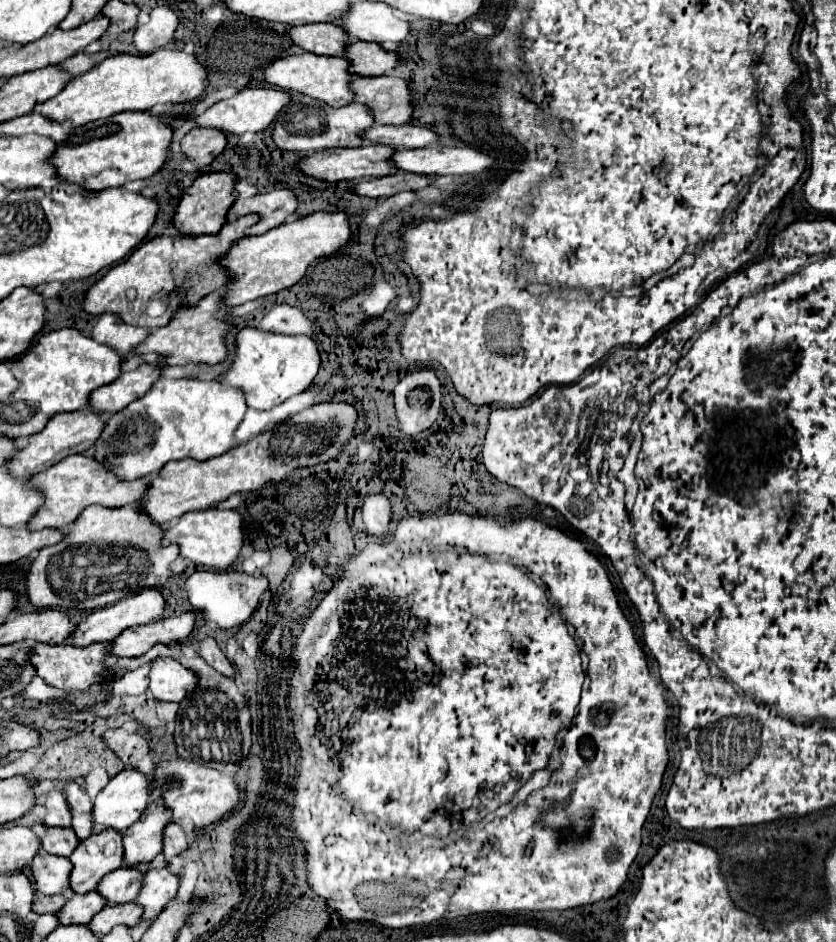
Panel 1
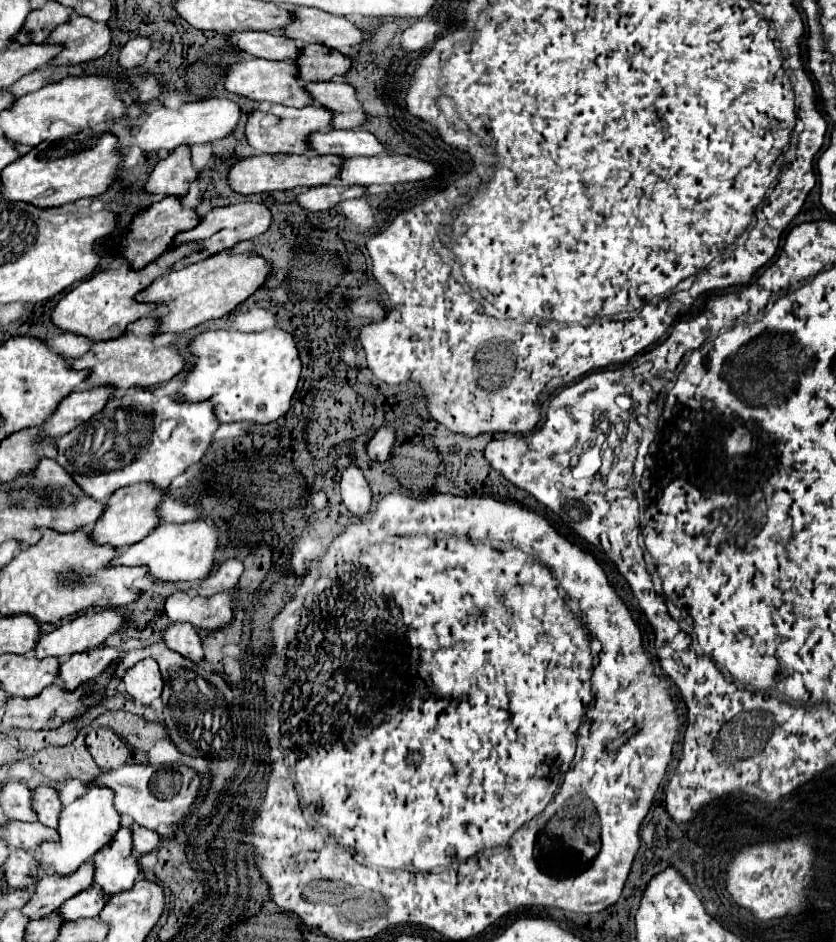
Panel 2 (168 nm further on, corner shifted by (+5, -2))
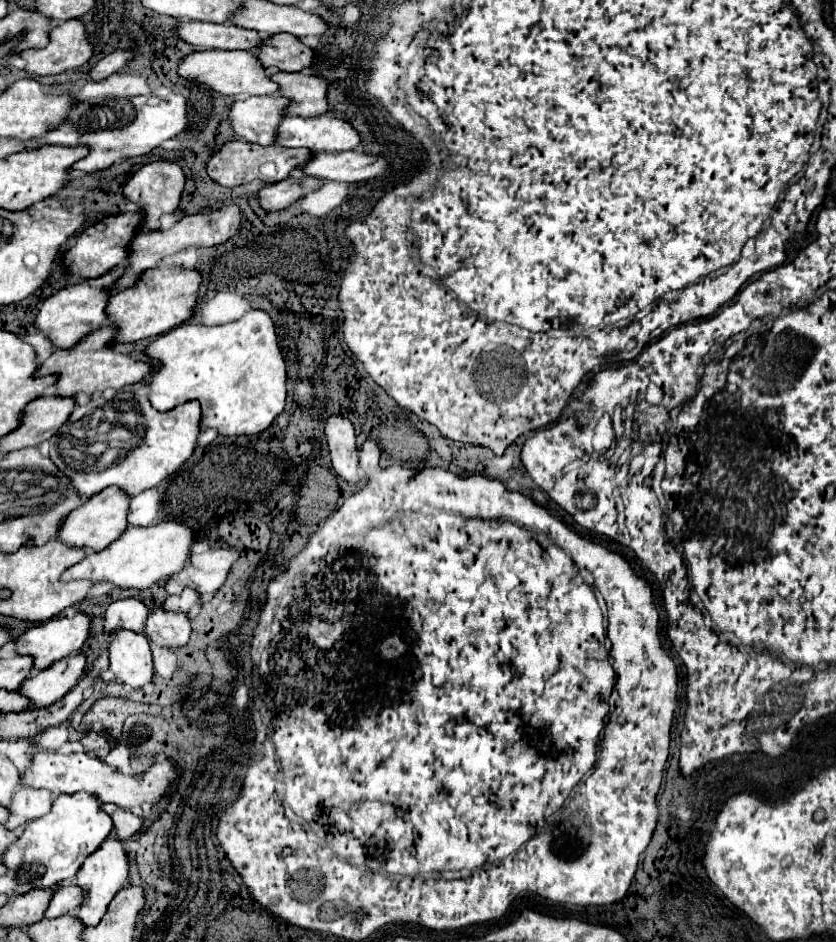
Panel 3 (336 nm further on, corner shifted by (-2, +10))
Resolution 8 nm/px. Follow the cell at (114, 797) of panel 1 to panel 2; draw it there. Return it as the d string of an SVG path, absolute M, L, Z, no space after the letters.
M90 788L84 796L80 796L78 800L74 800L72 804L68 806L62 806L62 812L60 812L60 820L58 820L58 842L42 842L38 846L38 856L34 852L34 858L40 866L40 872L38 874L44 874L44 872L50 872L50 874L56 874L56 876L68 876L72 872L76 872L84 862L88 862L104 844L108 844L112 840L112 836L118 832L120 828L120 814L114 810L114 804L112 804L112 790L108 788Z

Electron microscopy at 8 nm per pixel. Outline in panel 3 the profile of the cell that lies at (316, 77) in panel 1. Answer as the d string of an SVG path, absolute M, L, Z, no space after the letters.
M205 50L193 52L179 64L179 74L193 82L205 84L211 90L225 96L255 96L255 94L279 94L279 84L271 80L269 68L263 68L261 60L253 52L243 50Z

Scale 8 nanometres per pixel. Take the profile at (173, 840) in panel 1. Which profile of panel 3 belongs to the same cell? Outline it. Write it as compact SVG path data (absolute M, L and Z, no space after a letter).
M103 804L103 810L109 812L109 816L113 818L113 826L115 832L121 840L133 838L139 832L143 832L143 818L131 812L123 812L123 808L119 808L117 804Z

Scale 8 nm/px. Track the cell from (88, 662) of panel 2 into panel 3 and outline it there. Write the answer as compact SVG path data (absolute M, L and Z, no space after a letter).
M77 652L77 654L71 654L63 660L57 660L55 664L51 664L49 668L45 670L39 670L39 672L33 672L29 680L25 680L23 688L19 688L19 692L23 692L23 696L27 696L31 700L31 708L41 708L41 706L47 706L47 704L53 704L55 700L59 700L61 696L65 696L85 674L85 668L87 668L87 656Z

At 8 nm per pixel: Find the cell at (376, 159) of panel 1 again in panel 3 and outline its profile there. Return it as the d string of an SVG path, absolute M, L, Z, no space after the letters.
M233 140L233 142L227 142L217 154L211 156L211 160L207 162L207 174L221 186L229 186L229 188L251 184L255 180L279 182L291 176L291 172L301 170L309 160L311 160L311 152L307 148L285 148L285 146L263 148L259 144Z

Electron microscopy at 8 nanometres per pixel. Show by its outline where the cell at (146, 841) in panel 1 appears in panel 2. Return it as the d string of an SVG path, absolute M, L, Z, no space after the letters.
M120 828L110 844L100 848L94 856L94 882L106 900L114 894L134 886L140 868L132 852L132 834L130 828Z

